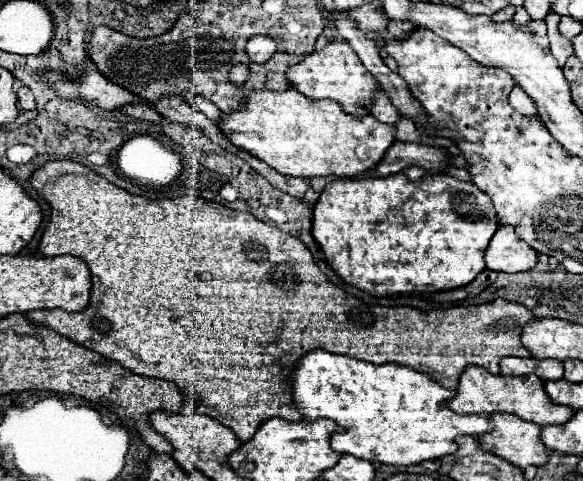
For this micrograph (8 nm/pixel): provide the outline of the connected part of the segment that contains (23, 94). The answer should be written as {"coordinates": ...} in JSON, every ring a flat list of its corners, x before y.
{"coordinates":[[20,87,18,89,18,105,24,109,24,111,30,111,30,109,36,109,36,103,34,103,34,95,28,87]]}

